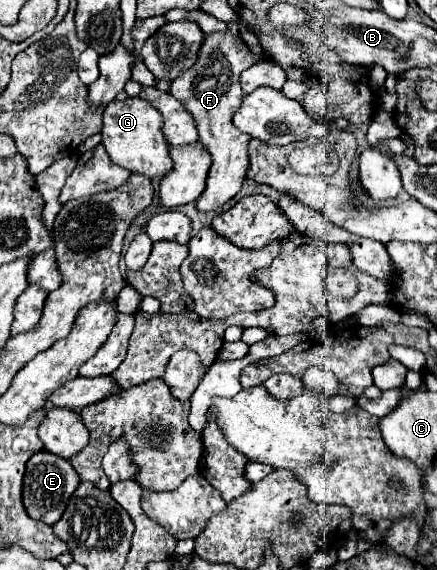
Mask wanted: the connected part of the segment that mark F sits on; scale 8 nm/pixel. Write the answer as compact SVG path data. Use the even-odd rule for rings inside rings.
M231 21L227 23L227 31L215 31L205 35L195 67L179 73L177 79L171 83L169 93L177 101L181 101L183 107L187 107L187 111L193 115L199 131L199 141L207 147L207 151L213 157L207 187L197 199L197 207L201 211L213 211L227 203L241 189L241 183L245 179L249 167L247 143L251 141L251 137L235 129L233 115L237 113L243 99L239 75L261 59L265 59L265 55L261 51L259 39L251 31L247 31L243 23Z

